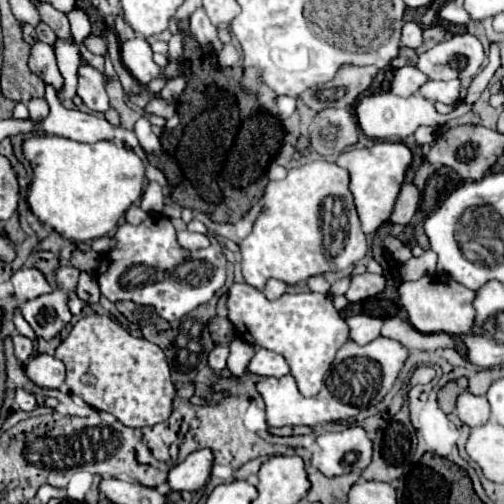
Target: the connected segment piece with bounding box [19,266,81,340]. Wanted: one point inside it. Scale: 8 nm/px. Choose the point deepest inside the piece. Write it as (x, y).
(47, 314)

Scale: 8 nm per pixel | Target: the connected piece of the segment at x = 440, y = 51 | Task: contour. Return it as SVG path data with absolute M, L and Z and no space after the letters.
M457 34L423 52L417 68L431 80L473 78L483 62L483 46L471 34Z

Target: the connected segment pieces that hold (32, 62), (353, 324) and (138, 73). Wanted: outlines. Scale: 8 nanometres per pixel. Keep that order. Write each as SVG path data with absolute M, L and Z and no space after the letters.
M35 42L31 48L31 56L29 56L29 68L43 78L45 84L53 84L55 88L61 88L63 78L59 74L57 68L57 60L55 60L55 52L51 52L49 44L43 42Z
M357 314L346 318L347 326L349 326L349 340L357 342L359 346L369 344L371 340L375 340L381 332L383 320L381 318L373 318L367 314Z
M133 38L121 44L121 56L127 70L141 82L149 84L151 80L159 78L163 70L153 62L153 52L143 38Z

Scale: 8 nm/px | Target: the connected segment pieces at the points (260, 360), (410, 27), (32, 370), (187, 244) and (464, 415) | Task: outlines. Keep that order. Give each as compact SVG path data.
M257 348L255 356L251 358L247 370L251 374L257 374L261 378L267 378L267 376L285 376L289 374L289 366L285 362L283 356L271 352L271 350L265 350L265 348Z
M407 22L407 24L403 26L401 44L403 44L403 46L407 46L407 48L419 48L419 46L421 46L421 42L423 42L421 34L423 34L423 30L421 30L421 26L419 26L419 24L415 24L415 22Z
M37 354L25 366L25 374L43 388L61 388L65 382L65 366L51 354Z
M183 230L177 234L177 242L185 248L185 250L199 250L199 248L207 248L211 242L205 234L195 234L189 230Z
M463 392L457 398L455 412L461 418L461 422L465 422L471 428L483 426L489 420L489 414L491 414L487 398L485 396L475 396L471 392Z

